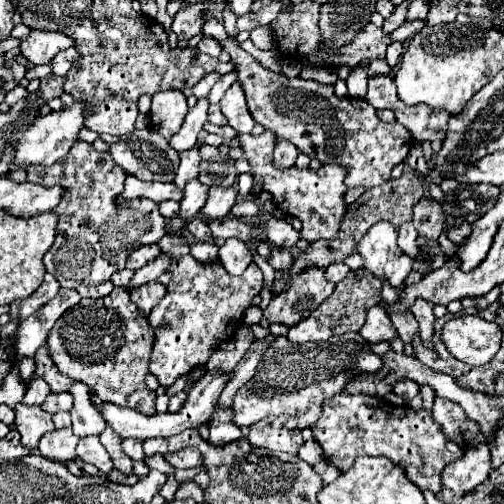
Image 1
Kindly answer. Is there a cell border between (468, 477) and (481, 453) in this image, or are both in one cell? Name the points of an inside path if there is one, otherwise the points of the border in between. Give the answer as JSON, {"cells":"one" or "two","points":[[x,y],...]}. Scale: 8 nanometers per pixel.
{"cells":"one","points":[[465,473]]}

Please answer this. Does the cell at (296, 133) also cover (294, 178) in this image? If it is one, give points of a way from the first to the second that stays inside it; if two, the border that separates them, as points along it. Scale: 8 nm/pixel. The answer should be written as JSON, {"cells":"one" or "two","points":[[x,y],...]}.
{"cells":"two","points":[[265,131],[273,132],[275,136],[275,148],[273,151],[274,166],[277,169],[283,170],[290,169],[292,166],[295,166]]}

